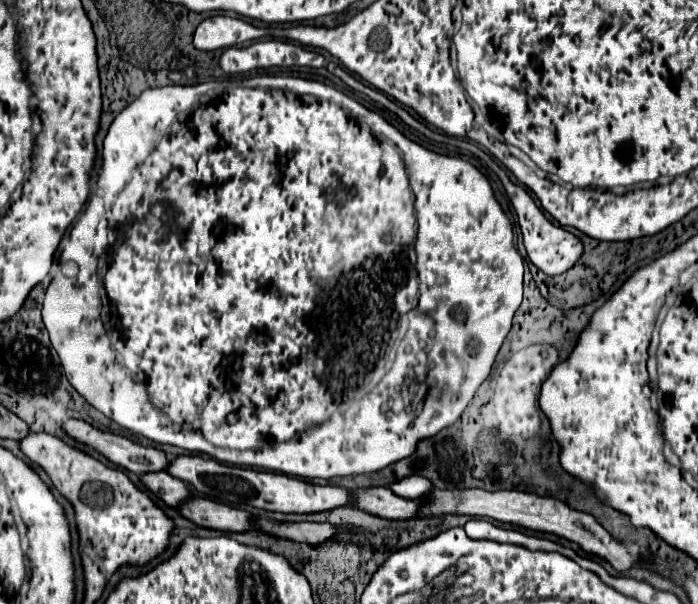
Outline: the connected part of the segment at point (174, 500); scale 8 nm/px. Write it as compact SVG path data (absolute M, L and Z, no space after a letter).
M158 471L158 473L146 473L142 475L142 483L156 495L160 497L166 505L170 505L172 509L178 509L184 499L188 501L188 497L192 497L188 485L176 477L172 477L166 471Z

